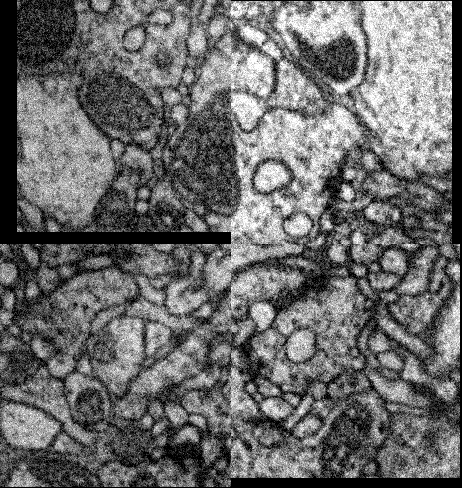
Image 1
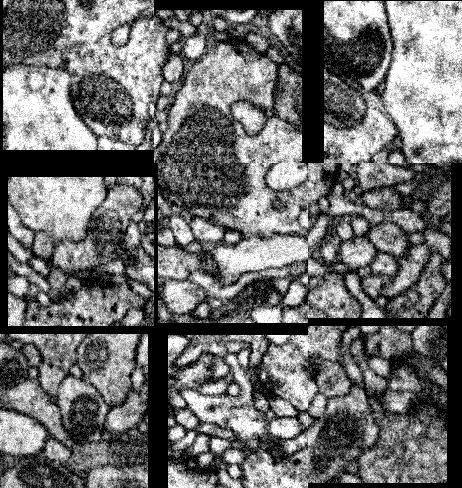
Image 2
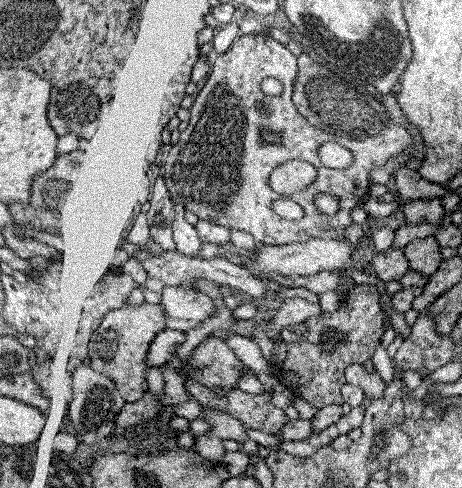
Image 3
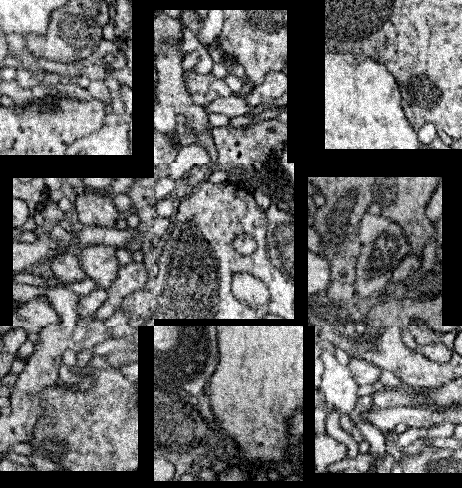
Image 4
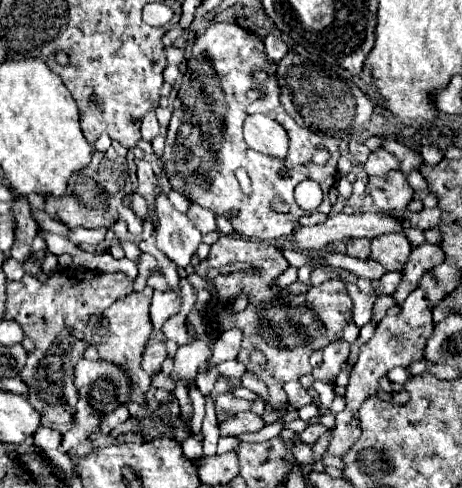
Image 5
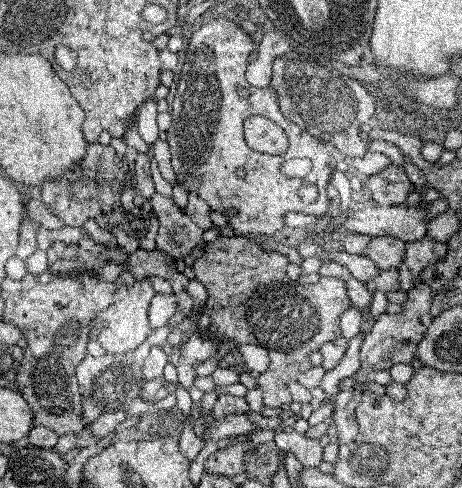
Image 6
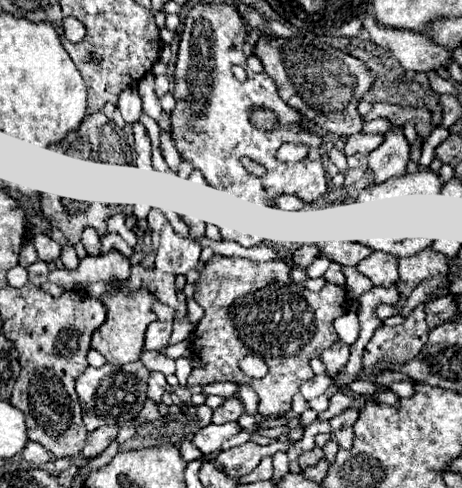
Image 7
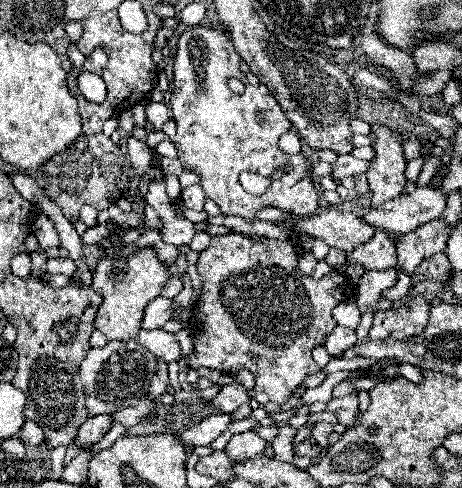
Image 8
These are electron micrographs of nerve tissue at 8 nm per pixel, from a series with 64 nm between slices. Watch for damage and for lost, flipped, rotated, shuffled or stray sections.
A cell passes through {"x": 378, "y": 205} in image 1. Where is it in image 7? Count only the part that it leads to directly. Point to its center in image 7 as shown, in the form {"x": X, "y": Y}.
{"x": 392, "y": 160}

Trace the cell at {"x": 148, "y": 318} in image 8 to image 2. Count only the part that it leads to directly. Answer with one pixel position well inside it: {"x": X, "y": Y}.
{"x": 179, "y": 297}

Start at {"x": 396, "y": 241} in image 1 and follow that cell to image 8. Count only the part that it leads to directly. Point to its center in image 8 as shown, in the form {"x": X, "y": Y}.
{"x": 379, "y": 254}

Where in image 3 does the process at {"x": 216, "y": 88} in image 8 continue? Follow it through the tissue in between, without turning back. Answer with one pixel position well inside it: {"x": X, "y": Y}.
{"x": 216, "y": 164}

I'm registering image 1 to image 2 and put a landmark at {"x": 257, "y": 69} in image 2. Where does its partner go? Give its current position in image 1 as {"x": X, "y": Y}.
{"x": 253, "y": 60}

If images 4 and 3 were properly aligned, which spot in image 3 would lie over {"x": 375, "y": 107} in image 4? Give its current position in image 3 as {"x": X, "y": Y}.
{"x": 22, "y": 114}

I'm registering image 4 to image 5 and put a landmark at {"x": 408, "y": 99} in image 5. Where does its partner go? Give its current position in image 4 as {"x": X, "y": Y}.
{"x": 249, "y": 417}

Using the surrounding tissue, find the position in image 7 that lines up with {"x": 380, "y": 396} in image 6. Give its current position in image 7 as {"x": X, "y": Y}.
{"x": 379, "y": 411}

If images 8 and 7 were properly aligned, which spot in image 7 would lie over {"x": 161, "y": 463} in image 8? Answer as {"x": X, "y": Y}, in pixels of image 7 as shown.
{"x": 160, "y": 472}

